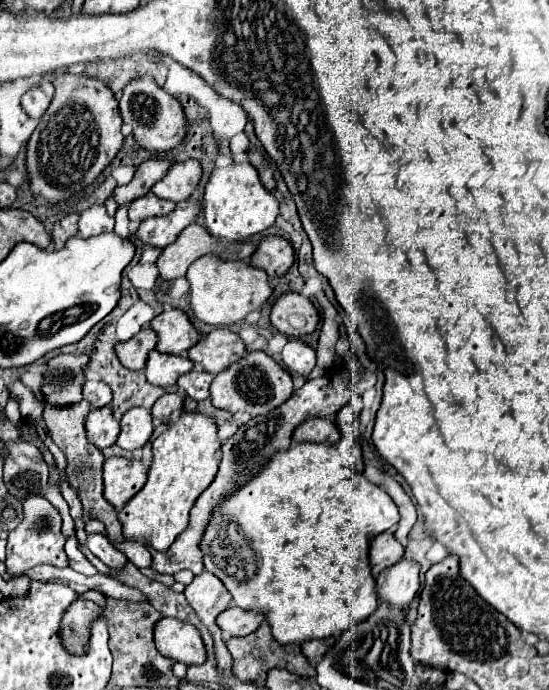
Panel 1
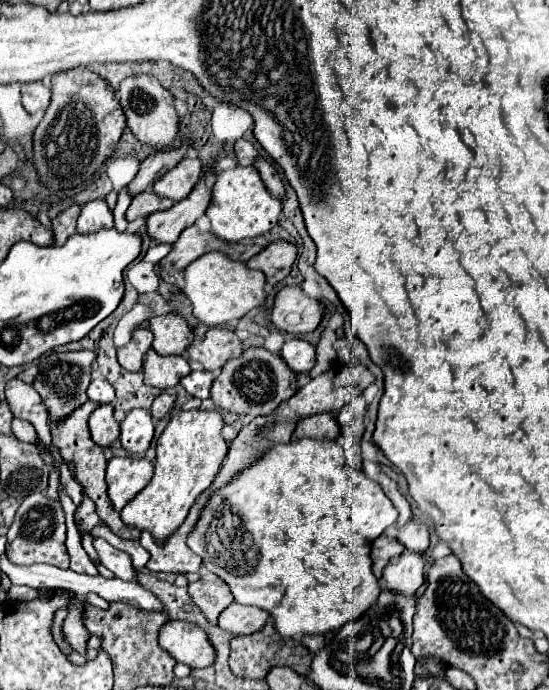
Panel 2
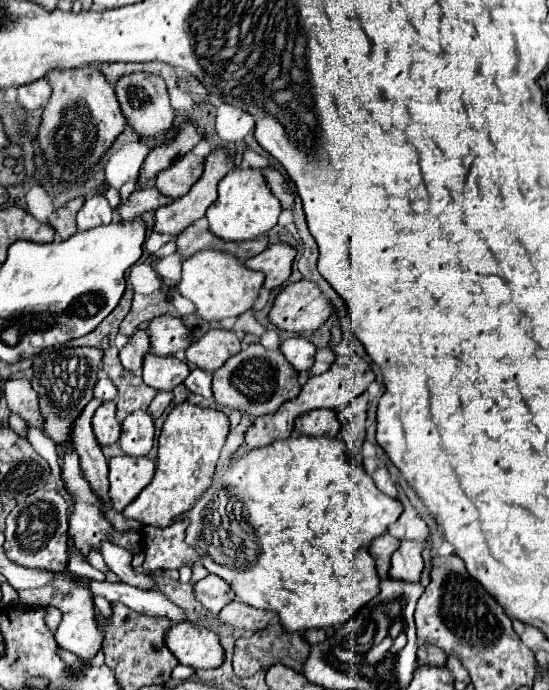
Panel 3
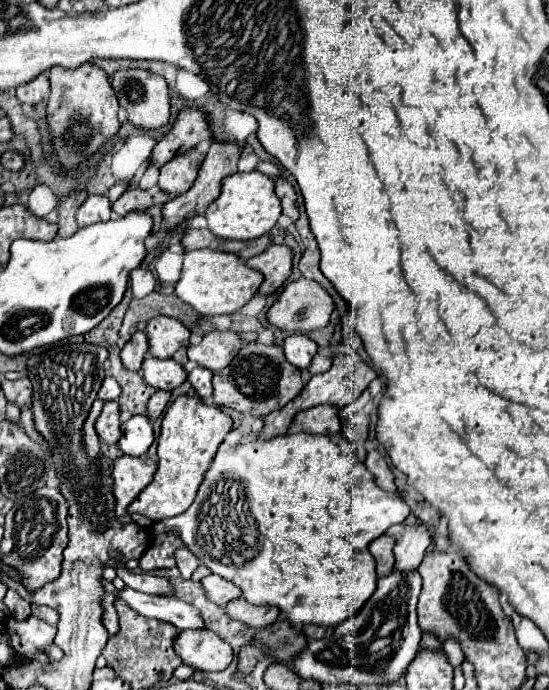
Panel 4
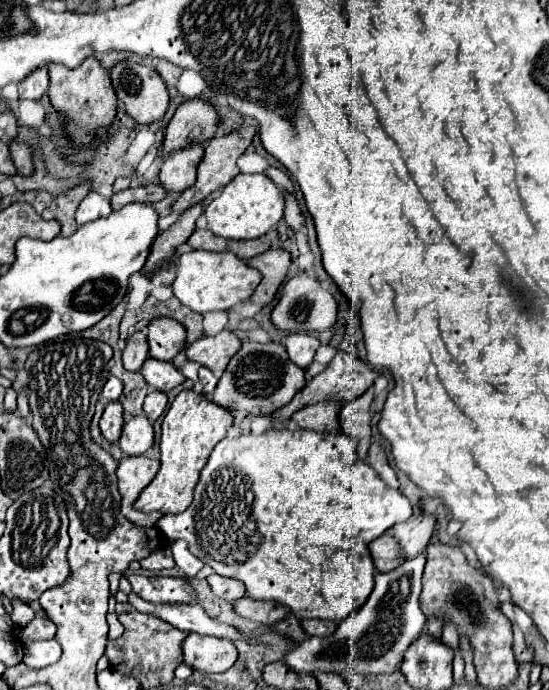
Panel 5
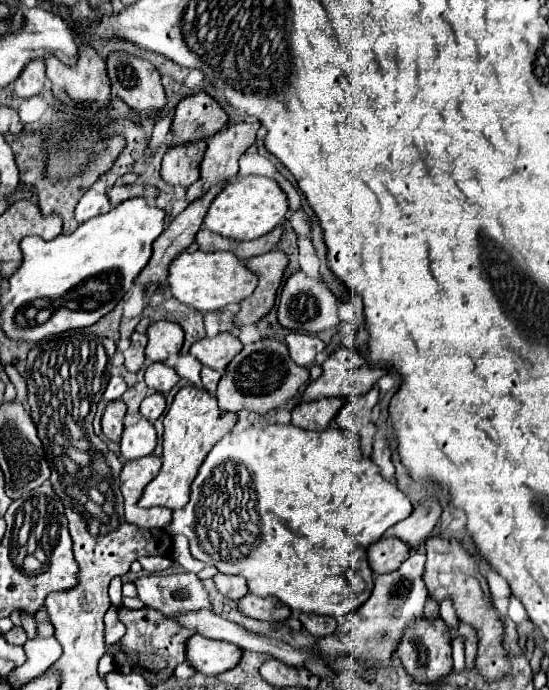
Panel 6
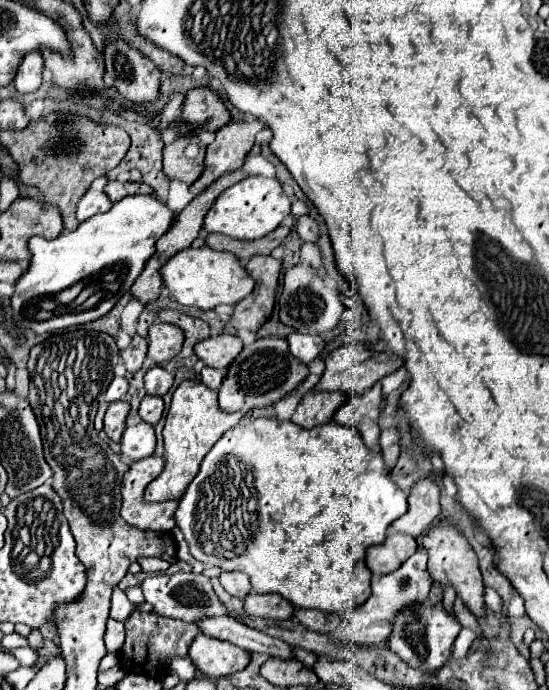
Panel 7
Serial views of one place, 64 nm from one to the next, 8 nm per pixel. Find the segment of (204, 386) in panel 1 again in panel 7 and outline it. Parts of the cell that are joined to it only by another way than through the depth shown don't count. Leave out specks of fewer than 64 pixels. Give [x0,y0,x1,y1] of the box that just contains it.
[200,366,226,390]

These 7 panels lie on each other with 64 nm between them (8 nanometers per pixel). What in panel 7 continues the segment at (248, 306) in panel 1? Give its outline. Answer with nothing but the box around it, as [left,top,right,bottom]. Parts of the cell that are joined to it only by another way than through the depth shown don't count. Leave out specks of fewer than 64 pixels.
[162,246,254,310]

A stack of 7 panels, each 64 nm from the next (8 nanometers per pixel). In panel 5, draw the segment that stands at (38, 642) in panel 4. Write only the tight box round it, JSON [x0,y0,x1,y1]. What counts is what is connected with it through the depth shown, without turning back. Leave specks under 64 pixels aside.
[20,618,56,642]

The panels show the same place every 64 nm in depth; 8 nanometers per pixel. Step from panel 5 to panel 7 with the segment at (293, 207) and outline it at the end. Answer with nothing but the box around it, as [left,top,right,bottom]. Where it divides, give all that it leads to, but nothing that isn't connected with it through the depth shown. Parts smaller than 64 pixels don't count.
[296,216,318,242]

